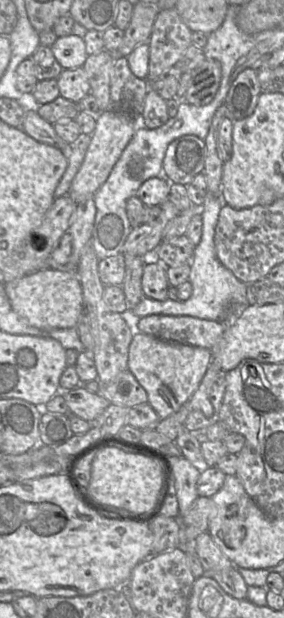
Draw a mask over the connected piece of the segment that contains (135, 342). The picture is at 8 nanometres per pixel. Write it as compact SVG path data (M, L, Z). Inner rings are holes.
M134 332L129 346L128 370L145 389L149 405L160 419L176 413L199 387L210 363L212 352L204 347L160 340L143 332Z

